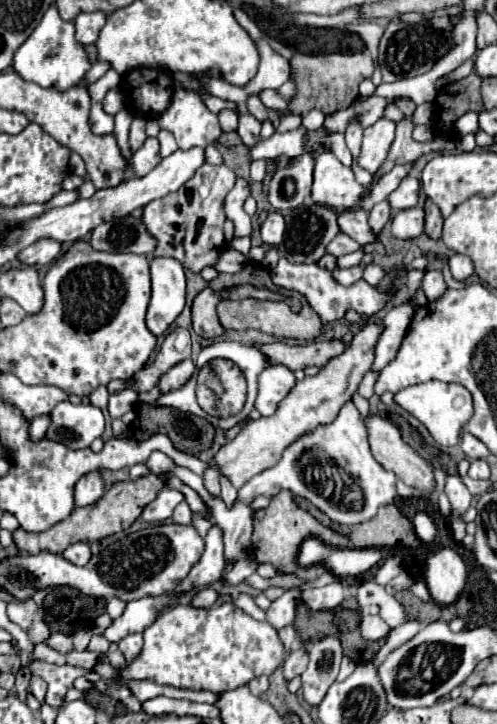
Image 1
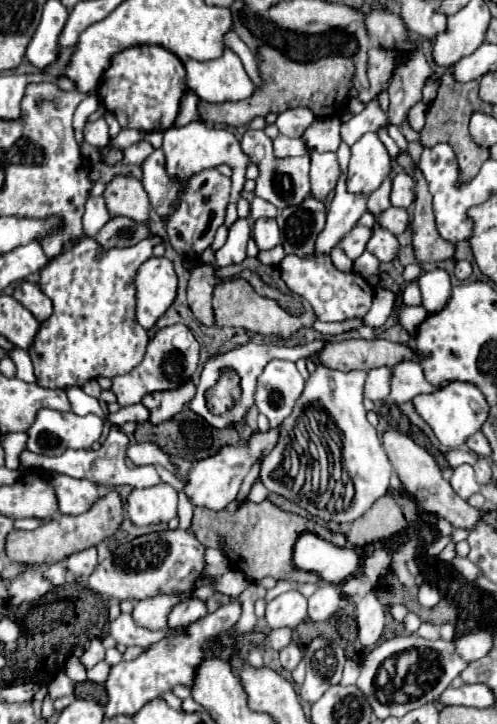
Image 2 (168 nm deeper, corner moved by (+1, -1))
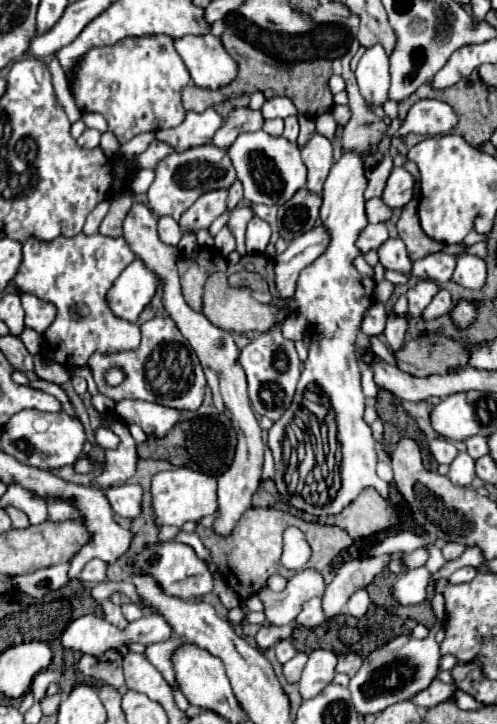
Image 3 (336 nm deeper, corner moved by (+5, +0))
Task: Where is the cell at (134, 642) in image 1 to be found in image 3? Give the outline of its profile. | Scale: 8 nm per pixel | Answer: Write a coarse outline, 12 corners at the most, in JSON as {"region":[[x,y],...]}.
{"region":[[105,599],[103,615],[117,629],[125,629],[129,621],[123,617],[119,605]]}

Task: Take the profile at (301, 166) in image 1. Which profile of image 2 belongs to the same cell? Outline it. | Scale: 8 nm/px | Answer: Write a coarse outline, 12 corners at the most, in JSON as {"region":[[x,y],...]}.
{"region":[[263,130],[241,150],[259,168],[255,196],[279,210],[310,194],[310,156],[277,158]]}

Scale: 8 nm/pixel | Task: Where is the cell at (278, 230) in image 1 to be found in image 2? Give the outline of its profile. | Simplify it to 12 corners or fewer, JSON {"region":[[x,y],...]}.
{"region":[[259,218],[253,224],[253,240],[259,250],[279,244],[275,218]]}

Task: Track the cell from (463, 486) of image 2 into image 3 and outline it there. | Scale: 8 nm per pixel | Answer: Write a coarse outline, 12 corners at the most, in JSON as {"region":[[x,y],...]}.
{"region":[[463,451],[447,477],[459,487],[471,487],[475,461]]}

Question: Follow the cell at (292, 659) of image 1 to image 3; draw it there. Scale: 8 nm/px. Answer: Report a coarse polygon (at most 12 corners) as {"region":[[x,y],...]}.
{"region":[[289,639],[275,645],[277,661],[287,663],[297,651]]}

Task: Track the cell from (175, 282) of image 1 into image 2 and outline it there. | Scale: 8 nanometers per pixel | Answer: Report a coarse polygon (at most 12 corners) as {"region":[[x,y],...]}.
{"region":[[151,256],[135,276],[137,322],[149,330],[173,304],[177,276]]}

